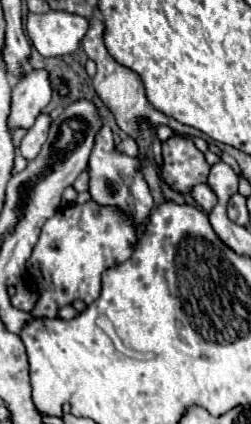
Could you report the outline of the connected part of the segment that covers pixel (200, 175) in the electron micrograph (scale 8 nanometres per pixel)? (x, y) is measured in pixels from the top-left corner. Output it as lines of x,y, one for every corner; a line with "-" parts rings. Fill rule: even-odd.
173,134
161,142
163,166
159,168
165,184
181,194
189,194
195,184
205,184
211,166
197,150
189,134

